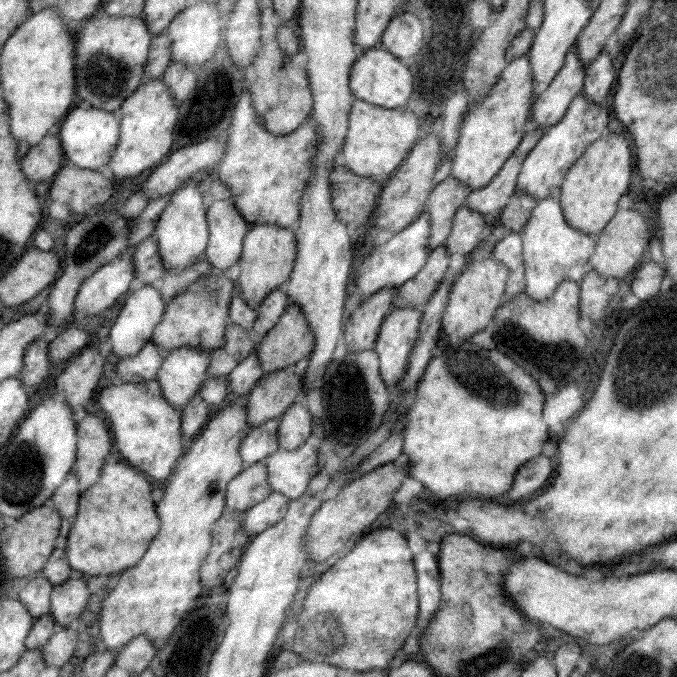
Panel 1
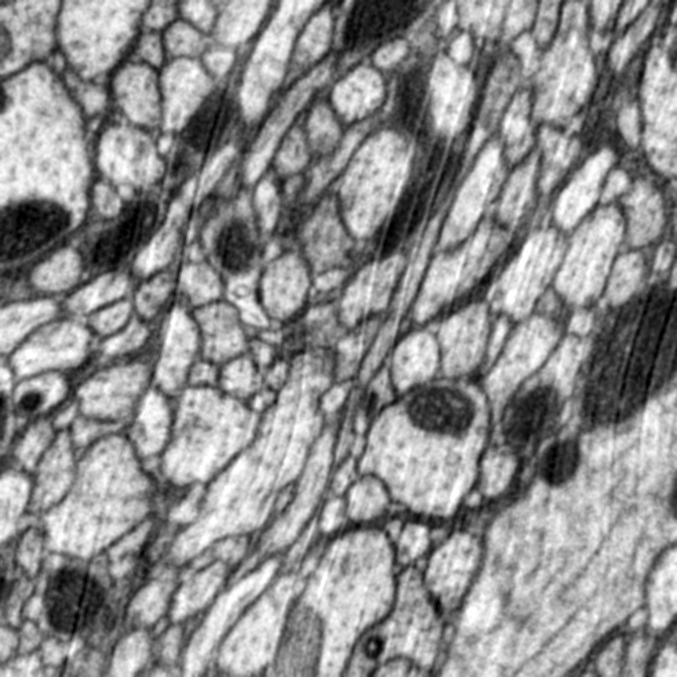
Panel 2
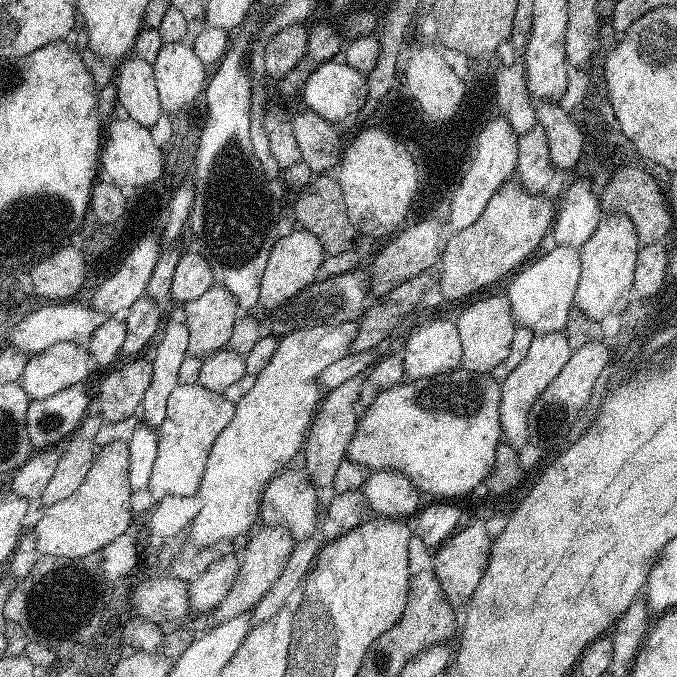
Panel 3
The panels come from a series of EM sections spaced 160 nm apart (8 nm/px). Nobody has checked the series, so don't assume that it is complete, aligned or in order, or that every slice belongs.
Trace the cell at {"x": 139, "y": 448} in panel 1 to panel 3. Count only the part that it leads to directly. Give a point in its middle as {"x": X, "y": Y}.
{"x": 193, "y": 421}

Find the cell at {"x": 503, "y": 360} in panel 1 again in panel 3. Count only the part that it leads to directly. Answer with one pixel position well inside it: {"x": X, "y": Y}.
{"x": 447, "y": 430}

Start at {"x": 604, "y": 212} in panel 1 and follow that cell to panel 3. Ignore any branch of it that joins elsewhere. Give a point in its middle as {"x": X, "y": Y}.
{"x": 606, "y": 287}

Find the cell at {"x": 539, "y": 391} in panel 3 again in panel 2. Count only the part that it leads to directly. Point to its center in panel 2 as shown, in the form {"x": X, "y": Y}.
{"x": 529, "y": 345}

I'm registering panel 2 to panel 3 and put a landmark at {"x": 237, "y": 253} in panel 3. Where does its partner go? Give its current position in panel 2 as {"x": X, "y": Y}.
{"x": 234, "y": 271}

